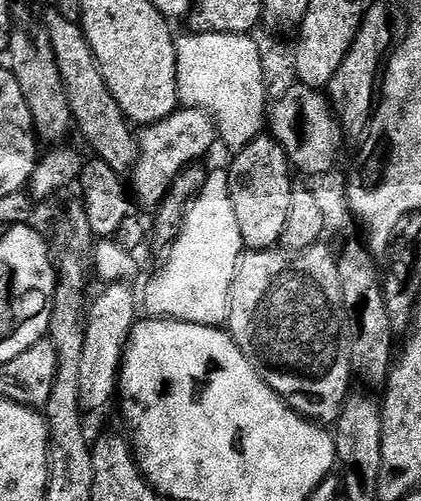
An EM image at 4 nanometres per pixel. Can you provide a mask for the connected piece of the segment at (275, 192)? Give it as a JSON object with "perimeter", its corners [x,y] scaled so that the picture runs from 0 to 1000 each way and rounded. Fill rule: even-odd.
{"perimeter":[[[646,273],[601,277],[553,315],[556,327],[542,333],[546,391],[551,393],[551,419],[561,425],[561,449],[570,449],[575,483],[599,501],[637,501],[658,495],[670,481],[675,441],[684,441],[684,409],[694,409],[694,385],[703,371],[701,359],[689,359],[689,349],[694,351],[689,317],[675,305],[670,291]]]}

